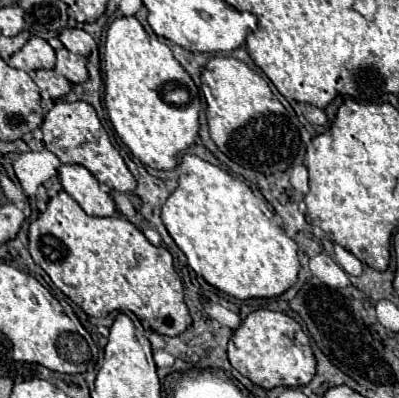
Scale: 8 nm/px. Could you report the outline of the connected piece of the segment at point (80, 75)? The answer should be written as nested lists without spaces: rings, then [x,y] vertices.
[[[68,49],[56,51],[56,67],[54,71],[62,77],[66,77],[72,83],[84,83],[88,79],[88,69],[86,69],[86,59],[80,55],[70,53]]]

